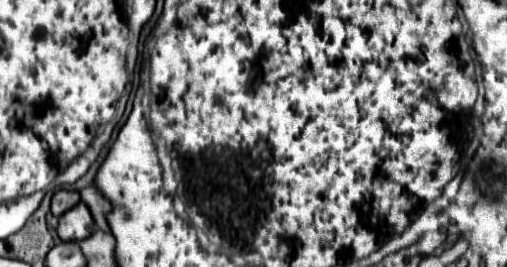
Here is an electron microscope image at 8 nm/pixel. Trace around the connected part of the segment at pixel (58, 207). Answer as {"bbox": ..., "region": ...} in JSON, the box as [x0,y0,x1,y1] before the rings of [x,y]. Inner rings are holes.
{"bbox":[52,189,80,217],"region":[[[60,189],[52,197],[52,215],[60,217],[64,211],[72,209],[78,203],[80,203],[80,193],[78,191],[64,191],[64,189]]]}

